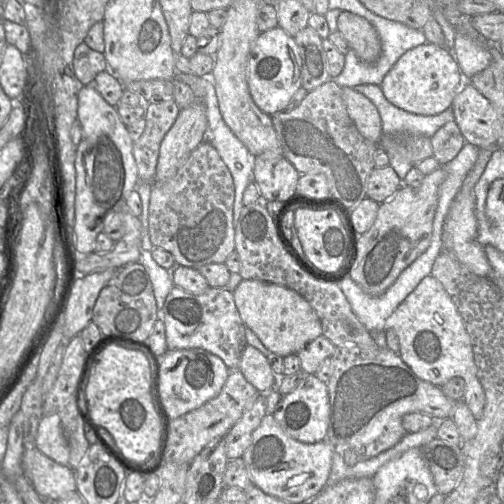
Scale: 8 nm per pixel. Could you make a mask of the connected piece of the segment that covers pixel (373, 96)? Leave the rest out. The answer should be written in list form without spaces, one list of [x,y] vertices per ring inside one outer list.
[[[360,84],[353,89],[362,93],[376,106],[381,118],[383,134],[430,138],[444,124],[454,120],[452,108],[431,116],[417,115],[398,108],[385,98],[379,85]]]

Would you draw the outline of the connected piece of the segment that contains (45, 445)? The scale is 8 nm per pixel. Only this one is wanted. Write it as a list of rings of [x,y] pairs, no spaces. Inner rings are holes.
[[[57,413],[42,416],[35,436],[35,446],[55,462],[69,466],[70,448]]]

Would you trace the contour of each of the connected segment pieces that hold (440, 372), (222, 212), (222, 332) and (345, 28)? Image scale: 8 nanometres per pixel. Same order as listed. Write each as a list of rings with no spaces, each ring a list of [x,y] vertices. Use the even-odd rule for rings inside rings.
[[[432,275],[424,277],[387,318],[384,330],[389,328],[398,336],[400,357],[418,378],[438,387],[453,377],[463,378],[463,400],[477,420],[482,416],[485,391],[478,378],[471,339],[464,320],[440,281]]]
[[[203,141],[200,143],[188,156],[186,161],[178,169],[175,176],[167,180],[154,180],[152,182],[152,189],[150,195],[149,209],[148,209],[148,231],[150,235],[151,243],[154,247],[160,247],[170,252],[176,262],[176,265],[187,266],[190,268],[198,269],[203,265],[210,263],[225,263],[227,257],[235,251],[234,242],[234,220],[233,220],[233,204],[234,204],[234,183],[232,175],[219,156],[217,150],[212,146],[209,141]]]
[[[173,286],[161,309],[161,319],[165,325],[167,350],[200,348],[218,356],[230,369],[239,369],[242,352],[247,345],[246,326],[236,308],[233,293],[225,288],[208,287],[202,294],[193,294],[178,286]]]
[[[341,11],[337,29],[360,60],[365,63],[377,61],[381,54],[381,41],[369,21],[352,12]]]

